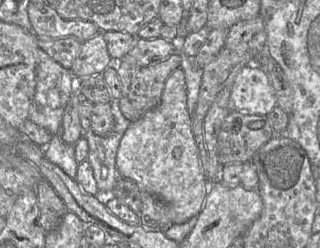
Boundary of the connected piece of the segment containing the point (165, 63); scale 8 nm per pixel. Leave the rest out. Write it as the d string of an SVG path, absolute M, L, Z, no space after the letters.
M172 54L150 66L140 66L129 56L114 64L121 82L118 107L126 119L134 122L160 103L166 80L180 67L181 55Z

